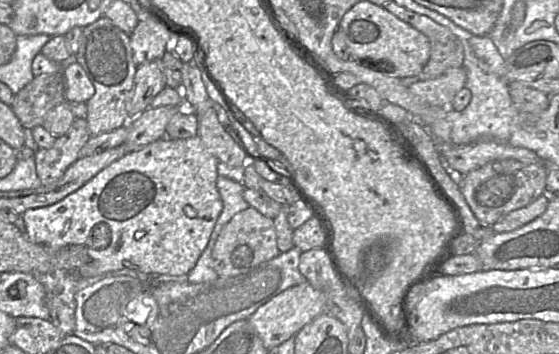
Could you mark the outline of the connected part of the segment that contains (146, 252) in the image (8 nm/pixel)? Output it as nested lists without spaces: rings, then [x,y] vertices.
[[[213,107],[195,113],[198,134],[187,139],[161,138],[142,148],[129,151],[112,162],[78,190],[60,201],[41,208],[26,210],[21,219],[27,238],[49,248],[82,245],[91,261],[79,269],[79,275],[65,270],[44,276],[48,290],[66,305],[75,303],[75,294],[98,278],[129,275],[151,283],[187,282],[187,274],[194,268],[206,248],[211,233],[223,209],[218,192],[218,163],[229,167],[244,167],[249,162],[245,150],[231,137],[218,120]]]

